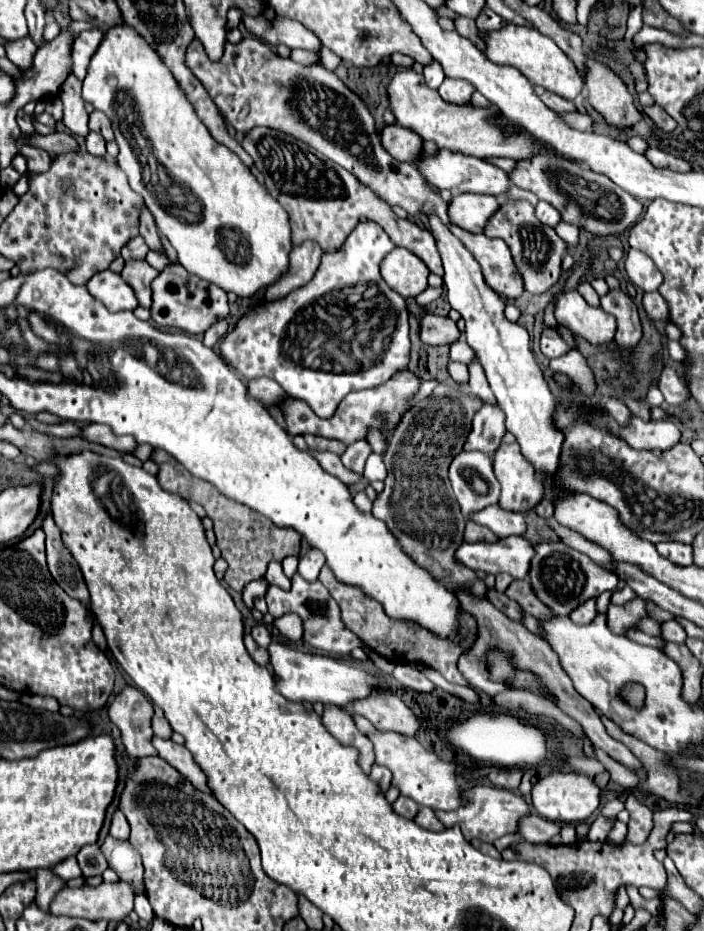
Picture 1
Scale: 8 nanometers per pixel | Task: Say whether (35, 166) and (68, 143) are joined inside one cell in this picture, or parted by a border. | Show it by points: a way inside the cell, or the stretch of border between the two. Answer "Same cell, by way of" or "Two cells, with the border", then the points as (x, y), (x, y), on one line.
Two cells, with the border (20, 143), (40, 148), (41, 150), (46, 151), (48, 155), (54, 157)

